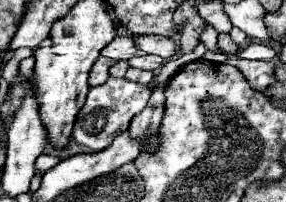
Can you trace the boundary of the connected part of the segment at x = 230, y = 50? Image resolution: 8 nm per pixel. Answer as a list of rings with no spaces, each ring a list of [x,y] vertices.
[[[218,34],[218,48],[226,54],[238,54],[240,52],[240,46],[232,42],[230,34]]]

